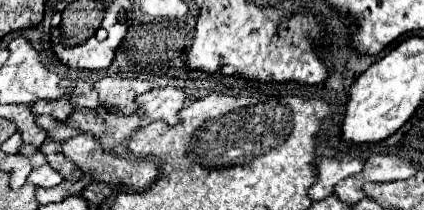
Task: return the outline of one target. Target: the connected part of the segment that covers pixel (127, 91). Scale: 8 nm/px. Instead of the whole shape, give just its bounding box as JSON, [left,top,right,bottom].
[94,77,152,107]

